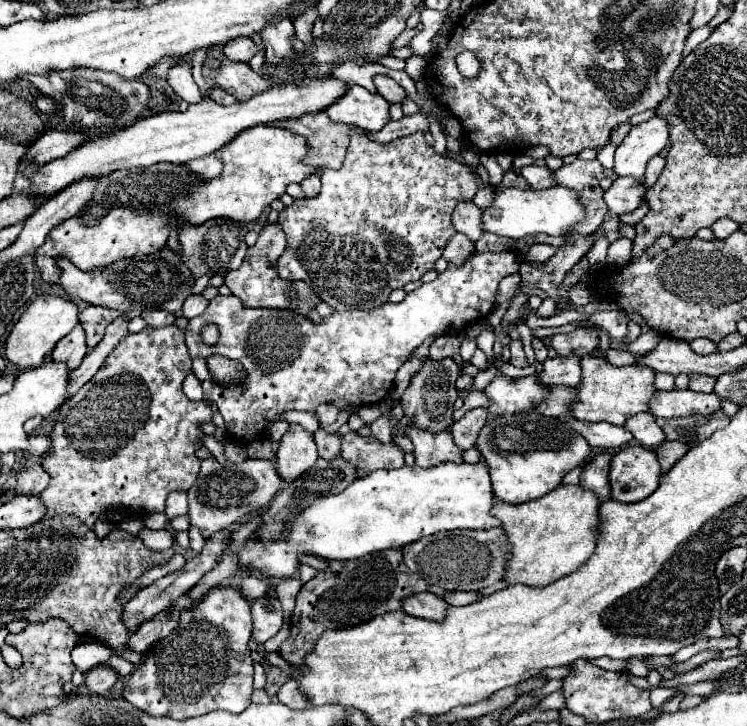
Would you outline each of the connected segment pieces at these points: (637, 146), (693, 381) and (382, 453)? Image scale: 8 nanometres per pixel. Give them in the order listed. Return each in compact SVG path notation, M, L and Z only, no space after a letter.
M654 116L648 122L636 124L622 144L616 148L614 172L618 176L632 176L642 182L646 164L668 144L668 126L662 118Z
M690 374L688 390L692 390L692 392L714 392L714 384L716 384L716 378L712 378L712 376Z
M348 432L342 436L342 458L348 464L354 464L356 478L362 478L380 468L404 466L404 452L400 448L380 444L376 438L364 438L356 432Z

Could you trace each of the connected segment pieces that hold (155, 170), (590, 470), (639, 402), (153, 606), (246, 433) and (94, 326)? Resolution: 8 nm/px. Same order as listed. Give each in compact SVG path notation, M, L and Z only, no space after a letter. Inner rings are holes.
M254 126L246 132L240 132L226 148L214 152L222 164L224 170L214 180L202 180L192 170L188 170L186 164L170 164L170 162L158 162L146 168L126 168L108 174L100 180L94 198L82 208L82 212L74 214L70 220L64 220L56 228L50 230L46 236L46 242L36 252L36 268L40 270L40 276L44 282L58 284L58 260L66 256L74 266L92 272L94 268L108 268L110 264L116 264L118 260L134 258L136 254L154 254L158 250L164 250L168 246L168 236L172 232L170 214L176 212L176 226L182 228L186 224L200 226L214 218L230 218L234 222L252 222L256 220L262 210L276 198L280 198L290 182L302 182L306 176L314 174L316 168L304 166L300 160L306 154L306 140L302 136L292 134L284 128L274 126Z
M598 454L594 456L582 470L580 474L580 486L586 490L596 492L600 502L610 498L610 484L608 484L608 464L610 464L610 454Z
M586 354L582 358L582 382L578 386L578 400L572 406L572 416L586 422L610 422L624 426L626 418L650 412L650 400L658 392L654 386L654 370L646 366L622 366L616 368L602 356Z
M230 530L216 532L214 536L208 538L204 550L202 550L198 556L186 560L186 566L184 566L182 570L178 570L178 572L174 572L174 574L168 574L168 576L156 580L154 584L142 588L142 590L126 604L126 616L124 616L124 618L128 618L130 628L134 630L136 624L142 624L144 620L150 620L154 614L158 614L158 612L164 610L164 608L170 608L172 602L174 602L178 596L182 596L184 592L188 592L188 590L190 590L206 572L210 572L210 570L214 568L214 564L218 562L218 556L224 552L224 548L226 548L226 538L230 538L230 534L232 534Z
M474 252L462 266L448 264L444 272L438 274L434 282L422 284L418 290L410 292L400 304L386 302L374 310L348 310L348 312L334 312L332 316L324 318L322 324L314 324L308 318L300 318L288 310L254 310L244 308L234 294L222 296L218 294L210 300L208 308L192 318L186 328L186 346L192 358L192 372L200 378L204 388L204 398L218 406L220 414L224 416L226 428L234 438L240 440L254 440L274 418L286 410L306 410L314 412L318 404L336 404L338 408L346 404L376 404L384 400L392 388L396 370L406 362L408 354L418 348L424 340L432 336L444 336L444 332L462 330L472 322L482 322L496 304L498 284L504 276L518 274L520 262L518 254L514 252ZM214 322L220 328L220 340L214 346L206 346L200 338L200 330L204 324ZM208 354L224 354L226 358L238 360L244 370L248 372L246 382L234 388L220 388L212 380L210 372L206 370L206 356Z
M88 306L80 312L80 318L84 320L84 326L88 328L86 332L86 340L88 340L88 346L94 346L102 340L104 336L104 330L106 326L118 318L120 312L114 312L110 308L102 308L102 306Z

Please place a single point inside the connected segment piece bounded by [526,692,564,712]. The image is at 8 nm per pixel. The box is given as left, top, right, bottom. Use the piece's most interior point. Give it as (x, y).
(555, 701)

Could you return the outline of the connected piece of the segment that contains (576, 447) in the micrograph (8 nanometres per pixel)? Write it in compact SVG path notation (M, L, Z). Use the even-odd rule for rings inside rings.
M530 412L524 416L504 414L498 418L496 426L492 426L490 420L482 428L476 448L490 466L494 496L510 504L522 504L548 494L562 484L562 478L572 468L590 456L588 442L574 432L564 418L546 418L540 412Z

